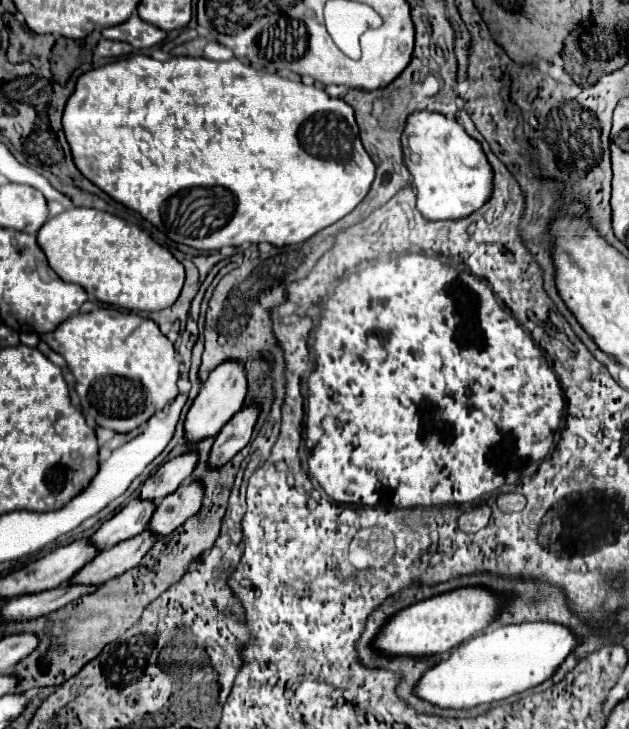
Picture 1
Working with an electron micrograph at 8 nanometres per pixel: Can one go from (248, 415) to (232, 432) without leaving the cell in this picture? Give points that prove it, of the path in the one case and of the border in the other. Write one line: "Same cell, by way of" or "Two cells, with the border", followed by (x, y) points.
Same cell, by way of (240, 424)

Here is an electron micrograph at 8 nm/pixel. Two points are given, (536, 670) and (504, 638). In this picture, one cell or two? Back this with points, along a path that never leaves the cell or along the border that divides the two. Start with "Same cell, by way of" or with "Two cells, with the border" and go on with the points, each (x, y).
Same cell, by way of (521, 652)

